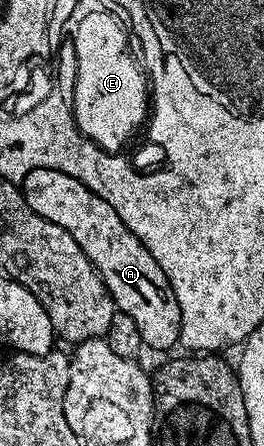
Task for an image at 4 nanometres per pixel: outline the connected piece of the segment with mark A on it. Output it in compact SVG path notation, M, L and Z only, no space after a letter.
M52 169L29 171L23 176L21 188L25 203L29 203L29 207L33 207L37 215L49 219L49 223L57 223L57 227L69 231L69 235L77 239L77 247L85 251L85 255L91 261L91 266L99 272L99 278L103 280L109 295L115 301L116 310L129 315L129 319L137 323L137 331L141 331L144 346L148 350L176 348L179 345L181 331L181 311L177 303L177 295L173 295L173 287L165 271L161 271L157 259L153 259L153 255L149 255L149 251L139 241L139 237L133 235L133 231L129 231L121 215L117 215L117 211L113 211L113 207L109 207L109 203L105 203L101 195L89 191L89 187L85 187L80 178L70 177L61 171Z

